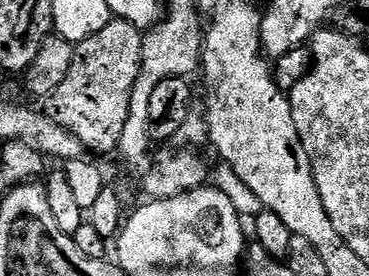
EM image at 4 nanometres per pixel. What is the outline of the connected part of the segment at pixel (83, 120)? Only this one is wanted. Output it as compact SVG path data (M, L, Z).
M111 18L100 34L92 34L92 38L77 44L68 78L48 97L55 122L80 138L87 153L118 151L124 122L128 122L132 86L136 86L136 74L140 74L143 35L143 29L132 26L132 22Z

